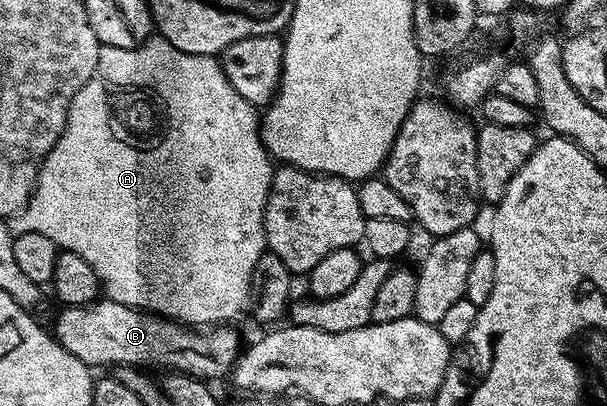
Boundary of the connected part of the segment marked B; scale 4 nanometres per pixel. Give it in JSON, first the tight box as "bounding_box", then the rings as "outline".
{"bounding_box":[53,298,241,382],"outline":[[[106,298],[96,299],[76,308],[66,306],[58,309],[53,335],[61,347],[69,350],[92,369],[98,370],[102,364],[110,366],[147,366],[156,364],[171,372],[184,372],[198,380],[215,382],[218,376],[232,371],[235,361],[241,355],[239,336],[231,326],[211,326],[200,330],[195,326],[180,324],[165,316],[157,316],[141,308],[130,308],[121,302]]]}

